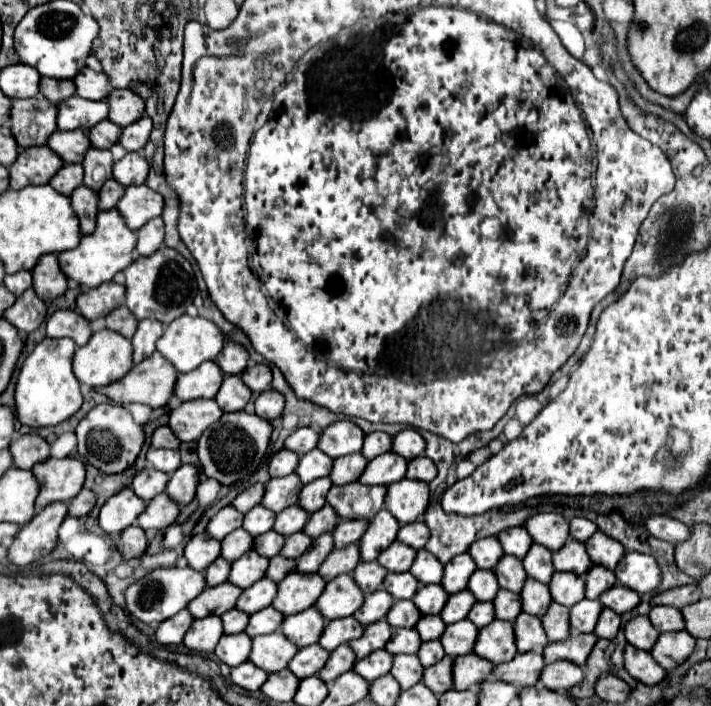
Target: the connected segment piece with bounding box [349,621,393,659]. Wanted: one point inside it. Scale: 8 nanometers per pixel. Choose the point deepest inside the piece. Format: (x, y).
(374, 637)

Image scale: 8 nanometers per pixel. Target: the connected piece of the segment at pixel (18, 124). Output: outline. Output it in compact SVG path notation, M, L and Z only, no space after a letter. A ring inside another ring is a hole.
M43 95L29 99L11 99L11 133L19 147L45 145L49 135L57 129L57 107Z

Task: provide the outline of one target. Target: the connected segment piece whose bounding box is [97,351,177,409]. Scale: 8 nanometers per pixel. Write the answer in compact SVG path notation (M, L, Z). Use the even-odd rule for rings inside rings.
M155 351L145 361L133 365L133 369L123 379L107 387L99 387L97 391L119 405L143 403L157 409L165 407L167 399L173 395L175 379L177 371L173 369L173 365Z

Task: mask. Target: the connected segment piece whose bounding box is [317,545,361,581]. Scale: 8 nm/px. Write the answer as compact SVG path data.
M347 545L347 549L333 549L317 573L325 581L331 581L341 573L351 573L359 561L359 545Z

